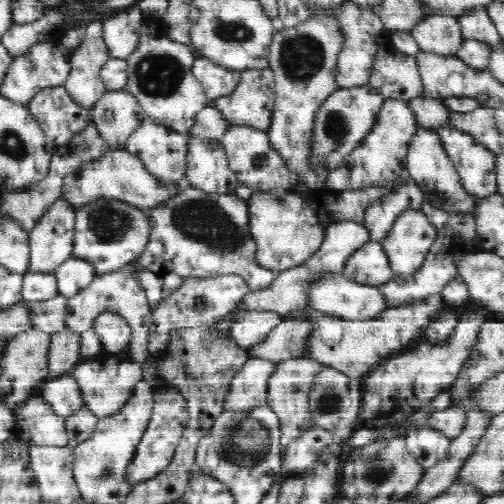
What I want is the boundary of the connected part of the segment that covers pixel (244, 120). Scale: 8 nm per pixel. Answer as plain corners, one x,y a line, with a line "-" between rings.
270,68
243,70
232,94
211,99
208,104
220,111
230,125
246,125
266,131
272,122
275,106
275,74

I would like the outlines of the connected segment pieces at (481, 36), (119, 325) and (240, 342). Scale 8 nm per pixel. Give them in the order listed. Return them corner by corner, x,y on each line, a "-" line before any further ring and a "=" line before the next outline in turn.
485,8
473,9
457,19
465,40
474,39
487,44
491,48
503,41
494,21
487,14
=
104,312
94,320
94,332
100,337
101,346
108,354
120,354
130,345
132,327
126,319
113,312
=
244,310
234,314
229,333
238,347
250,350
261,344
283,318
284,316
276,311

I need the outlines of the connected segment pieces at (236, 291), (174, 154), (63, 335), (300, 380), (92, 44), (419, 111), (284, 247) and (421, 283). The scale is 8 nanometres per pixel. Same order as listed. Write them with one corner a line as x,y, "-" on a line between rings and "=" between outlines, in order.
236,274
214,275
213,277
187,277
184,284
172,295
163,298
156,310
153,310
148,351
159,355
167,348
168,334
176,330
203,329
217,323
222,317
229,315
249,294
248,284
=
150,118
143,120
143,123
131,134
131,137
123,145
126,151
136,154
142,159
144,167
154,175
158,181
177,183
186,172
187,150
190,136
169,129
167,126
155,123
=
66,328
51,334
51,346
48,354
49,377
68,374
83,361
80,357
81,341
81,333
=
290,358
276,364
276,370
268,378
267,404
280,419
280,454
293,442
298,434
302,434
308,426
312,426
308,406
308,392
315,382
316,375
321,372
322,363
310,358
=
101,20
88,23
82,42
73,50
71,71
64,84
72,100
81,107
91,109
108,91
99,72
110,57
=
420,96
407,101
414,111
415,119
420,127
426,129
439,129
450,127
449,109
444,106
441,99
=
325,186
310,190
307,197
302,197
289,189
270,189
269,191
258,191
247,200
249,207
249,226
251,236
257,245
256,263
269,270
282,272
298,266
308,260
314,252
317,252
325,238
326,229
333,223
352,221
360,225
364,223
366,210
388,194
388,187
371,186
358,190
329,189
=
429,202
423,203
421,212
428,217
432,226
436,227
436,233
438,233
436,242
432,244
430,253
427,255
420,270
410,277
408,283
404,277
393,277
390,281
378,286
384,297
386,297
386,305
388,307
413,305
423,301
426,297
441,294
444,286
447,286
448,282
458,277
457,259
483,250
473,216
466,215
465,213
446,213
444,210
435,208

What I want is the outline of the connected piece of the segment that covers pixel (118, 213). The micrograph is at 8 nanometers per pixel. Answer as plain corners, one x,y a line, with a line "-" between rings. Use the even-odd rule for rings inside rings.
99,198
76,211
75,244
73,256
90,261
96,276
122,268
127,262
138,259
149,242
152,226
146,210
131,206
120,199

